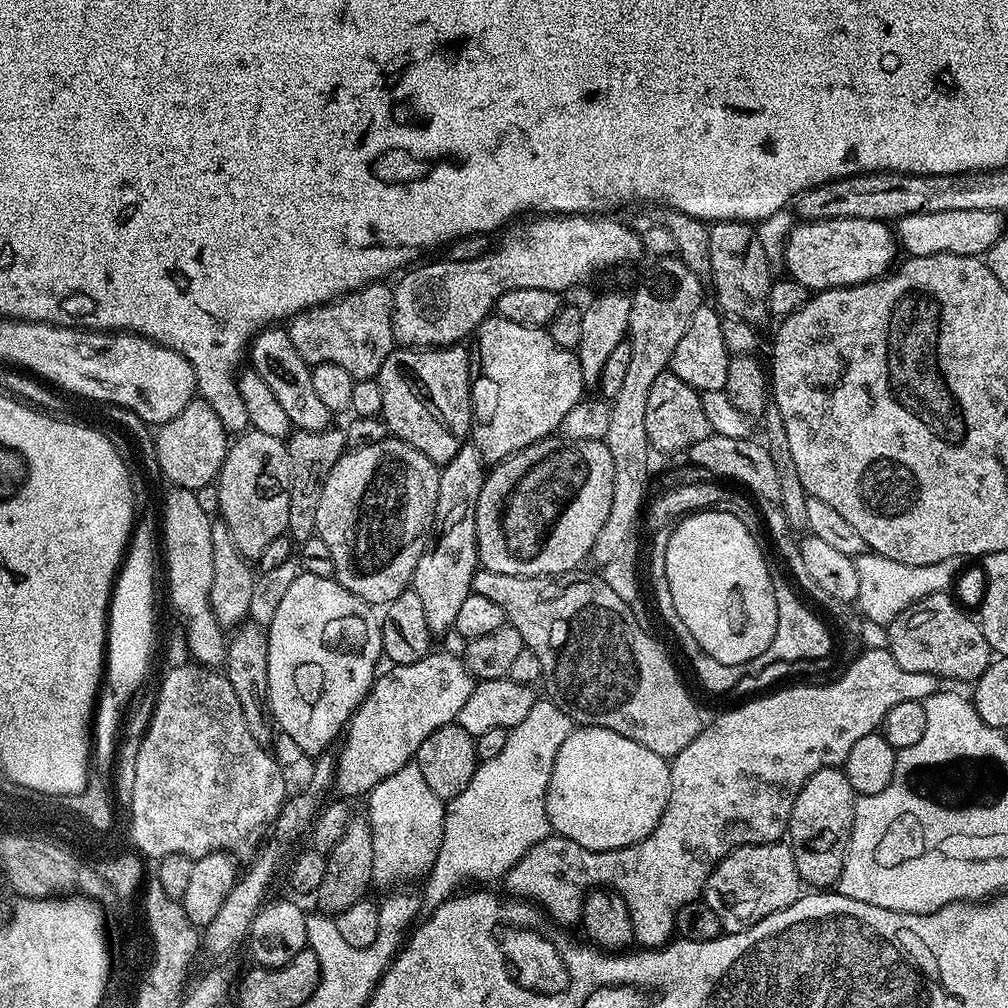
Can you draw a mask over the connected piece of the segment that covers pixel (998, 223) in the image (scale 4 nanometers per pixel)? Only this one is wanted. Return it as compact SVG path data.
M942 210L941 212L923 212L901 216L894 224L894 235L901 249L905 248L908 256L925 256L926 254L962 254L963 256L983 257L998 242L1006 230L1005 213L994 210Z

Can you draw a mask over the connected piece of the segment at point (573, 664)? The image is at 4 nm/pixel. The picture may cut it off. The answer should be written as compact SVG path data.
M480 568L472 579L472 590L475 595L490 598L490 602L498 602L498 606L502 606L505 621L511 628L518 630L518 634L522 634L525 648L530 649L542 665L540 684L542 689L544 688L543 695L551 700L554 706L558 706L558 710L565 712L577 725L590 728L609 728L614 730L614 734L622 734L622 738L630 738L634 742L638 742L638 746L646 746L646 750L654 750L654 754L665 758L677 756L682 750L686 750L686 746L690 746L690 742L694 742L694 738L698 738L702 727L700 712L696 709L691 694L684 689L684 684L680 681L675 666L668 661L667 654L656 645L654 637L647 636L636 625L635 618L628 613L626 600L618 598L618 595L614 594L613 590L610 590L603 582L596 580L595 582L592 580L572 580L569 584L556 584L560 582L550 576L511 576L510 574L494 574L490 570Z

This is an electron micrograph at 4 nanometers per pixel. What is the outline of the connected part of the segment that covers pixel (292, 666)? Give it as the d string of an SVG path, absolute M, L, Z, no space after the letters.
M301 571L298 578L294 578L294 583L290 585L290 590L286 590L286 594L282 598L282 603L278 605L278 610L274 614L274 622L266 625L268 629L268 645L270 646L270 678L268 679L268 701L270 702L270 710L272 711L272 719L275 727L279 729L283 735L294 738L294 742L298 742L298 746L302 746L302 750L308 753L309 757L316 758L321 754L329 751L328 747L332 743L341 739L342 733L347 729L352 715L359 708L360 703L368 697L368 691L376 683L378 675L378 667L376 663L382 660L384 647L382 646L382 634L380 633L381 621L374 613L373 605L367 604L362 598L358 598L354 594L350 594L350 590L346 590L339 582L330 576L315 576L309 572Z

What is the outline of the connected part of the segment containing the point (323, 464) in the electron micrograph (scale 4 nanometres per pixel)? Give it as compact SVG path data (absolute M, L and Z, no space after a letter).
M329 426L317 432L293 431L287 437L286 443L290 462L292 463L292 481L290 482L290 518L288 519L287 535L293 541L308 540L316 531L318 522L318 498L322 498L322 486L334 470L334 462L346 451L344 428Z

